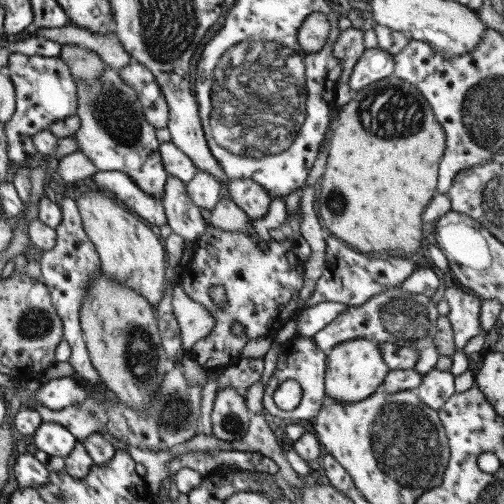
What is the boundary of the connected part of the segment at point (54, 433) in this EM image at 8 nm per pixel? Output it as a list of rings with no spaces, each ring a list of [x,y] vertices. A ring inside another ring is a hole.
[[[42,422],[32,434],[33,444],[49,456],[64,457],[78,440],[60,424]]]

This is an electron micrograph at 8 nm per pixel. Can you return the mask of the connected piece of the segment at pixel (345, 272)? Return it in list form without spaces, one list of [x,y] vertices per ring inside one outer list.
[[[325,236],[325,243],[322,276],[315,283],[311,297],[307,296],[303,302],[307,308],[321,302],[333,302],[351,307],[360,306],[375,294],[401,284],[418,266],[397,254],[389,254],[386,260],[363,256],[335,237]]]

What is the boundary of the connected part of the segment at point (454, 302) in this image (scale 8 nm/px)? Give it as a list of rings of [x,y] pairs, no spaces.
[[[455,285],[445,287],[443,300],[449,305],[446,317],[452,328],[454,349],[462,349],[469,338],[484,333],[479,326],[481,300],[478,297]]]

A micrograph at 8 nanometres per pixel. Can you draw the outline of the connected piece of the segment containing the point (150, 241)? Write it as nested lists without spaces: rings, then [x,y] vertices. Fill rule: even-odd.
[[[91,188],[82,192],[74,201],[85,235],[96,251],[100,272],[109,280],[115,280],[145,298],[151,308],[157,307],[164,298],[163,276],[166,252],[157,235],[151,232],[145,221],[127,212],[123,204],[119,204],[115,198],[109,197],[101,190],[93,191]]]

